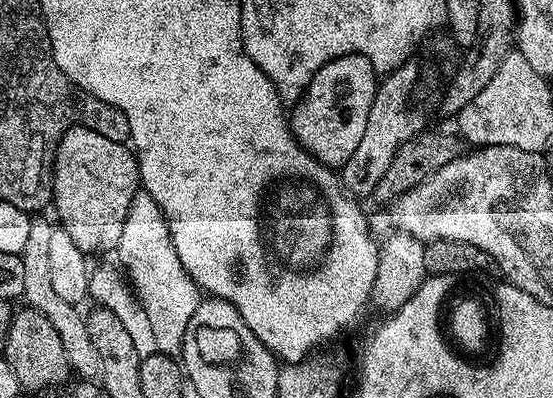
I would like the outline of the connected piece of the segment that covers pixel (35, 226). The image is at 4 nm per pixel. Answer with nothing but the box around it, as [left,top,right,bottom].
[21,217,102,381]

